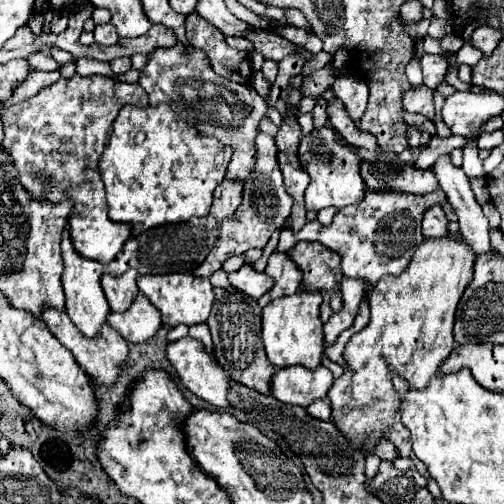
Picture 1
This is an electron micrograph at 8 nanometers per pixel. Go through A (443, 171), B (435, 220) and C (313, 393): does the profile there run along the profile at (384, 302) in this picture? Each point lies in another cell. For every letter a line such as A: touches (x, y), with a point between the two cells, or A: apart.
A: touches (467, 246)
B: touches (436, 238)
C: touches (330, 387)

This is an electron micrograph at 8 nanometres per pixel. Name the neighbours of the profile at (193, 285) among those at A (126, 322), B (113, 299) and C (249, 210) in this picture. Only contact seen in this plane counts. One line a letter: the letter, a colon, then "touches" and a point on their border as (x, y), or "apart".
A: touches (152, 306)
B: touches (136, 283)
C: touches (199, 276)

